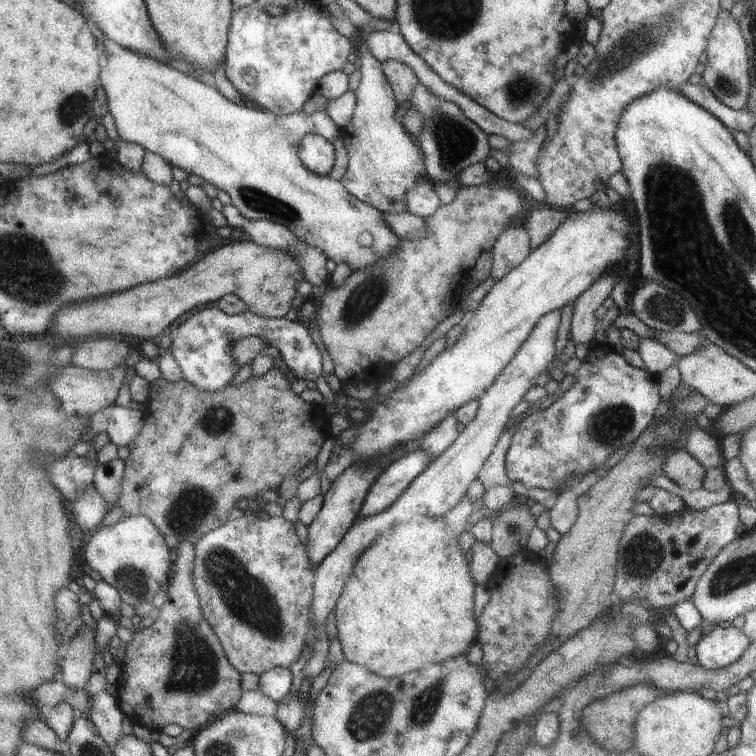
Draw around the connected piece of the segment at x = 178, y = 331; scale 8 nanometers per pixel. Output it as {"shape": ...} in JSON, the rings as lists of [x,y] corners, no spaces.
{"shape":[[[207,306],[183,320],[175,328],[175,336],[171,339],[169,347],[158,349],[158,356],[169,355],[180,368],[183,379],[195,388],[202,391],[213,392],[230,384],[239,367],[235,364],[229,353],[231,343],[243,336],[254,336],[270,342],[278,350],[278,355],[283,359],[287,370],[298,379],[312,380],[315,382],[321,370],[321,356],[316,344],[308,334],[304,321],[300,319],[288,321],[285,317],[268,319],[245,310],[236,315],[228,315],[217,307]]]}

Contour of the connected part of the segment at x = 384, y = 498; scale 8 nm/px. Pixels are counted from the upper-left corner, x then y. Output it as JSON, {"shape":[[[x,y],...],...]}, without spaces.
{"shape":[[[417,448],[389,463],[367,489],[355,520],[372,517],[393,504],[409,483],[429,464],[429,457],[431,456]]]}

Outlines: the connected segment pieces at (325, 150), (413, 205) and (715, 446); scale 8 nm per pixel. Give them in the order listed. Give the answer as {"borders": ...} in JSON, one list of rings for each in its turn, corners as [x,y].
{"borders":[[[[313,133],[302,136],[297,154],[300,163],[316,175],[326,175],[334,163],[334,148],[331,141]]],[[[427,177],[419,178],[404,194],[405,208],[408,213],[426,219],[440,207],[435,195],[435,184]]],[[[700,428],[689,429],[683,448],[705,469],[722,467],[722,457],[717,438]]]]}

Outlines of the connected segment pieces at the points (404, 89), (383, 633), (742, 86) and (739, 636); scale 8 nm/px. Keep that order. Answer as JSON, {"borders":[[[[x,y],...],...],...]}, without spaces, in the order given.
{"borders":[[[[387,59],[380,62],[383,76],[390,84],[393,98],[401,106],[403,102],[409,100],[413,89],[420,83],[415,73],[405,63]]],[[[415,515],[407,522],[395,523],[385,532],[379,532],[379,536],[375,536],[372,543],[369,543],[356,558],[356,562],[351,567],[331,610],[335,617],[336,637],[339,646],[341,646],[343,660],[355,663],[369,672],[388,679],[401,676],[405,672],[411,672],[411,670],[423,668],[428,664],[437,664],[454,656],[463,655],[468,646],[475,642],[477,632],[476,618],[473,614],[473,589],[475,584],[469,574],[467,556],[463,556],[456,537],[445,534],[442,517]]],[[[721,9],[716,16],[715,24],[707,37],[705,54],[707,54],[707,60],[701,72],[703,84],[721,104],[733,110],[745,109],[748,103],[749,88],[746,44],[738,27],[738,21],[729,15],[729,11]]],[[[718,625],[695,644],[696,664],[704,669],[720,669],[735,662],[750,640],[740,628]]]]}

